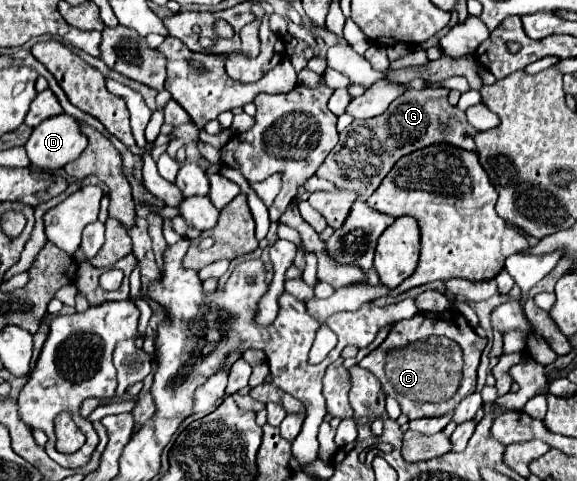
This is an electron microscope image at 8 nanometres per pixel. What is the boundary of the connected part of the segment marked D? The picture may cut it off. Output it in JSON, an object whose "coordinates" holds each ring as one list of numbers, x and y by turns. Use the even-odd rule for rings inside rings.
{"coordinates":[[60,114,38,124,24,148,32,166,58,170,76,160,86,144,88,140,78,130,78,122,68,114]]}

